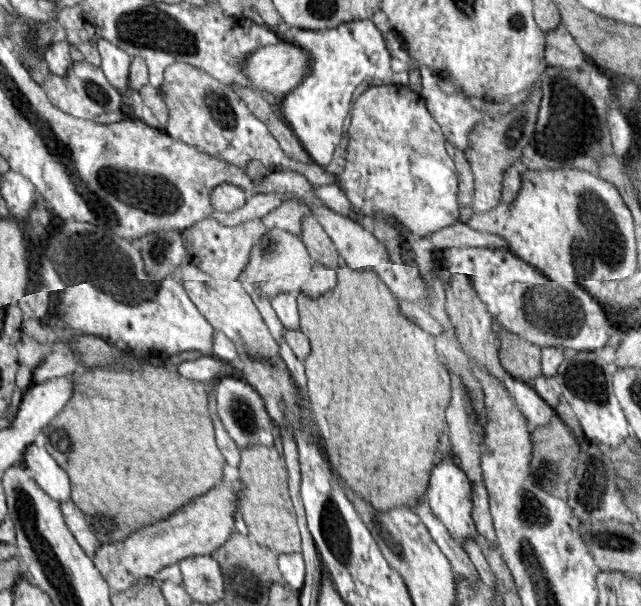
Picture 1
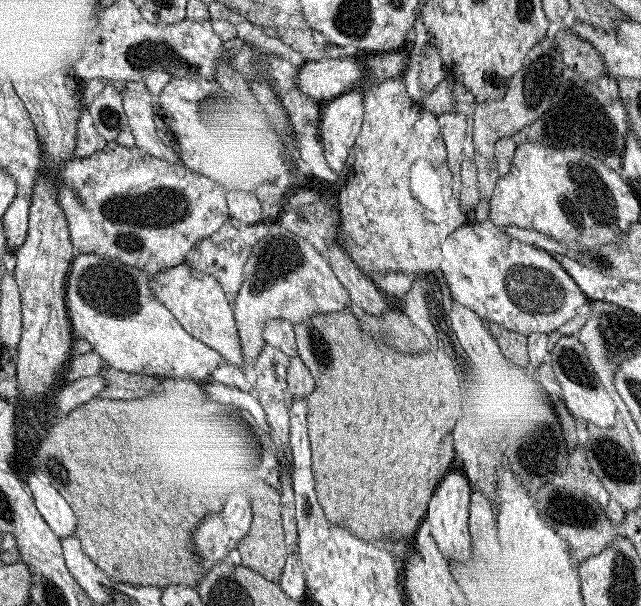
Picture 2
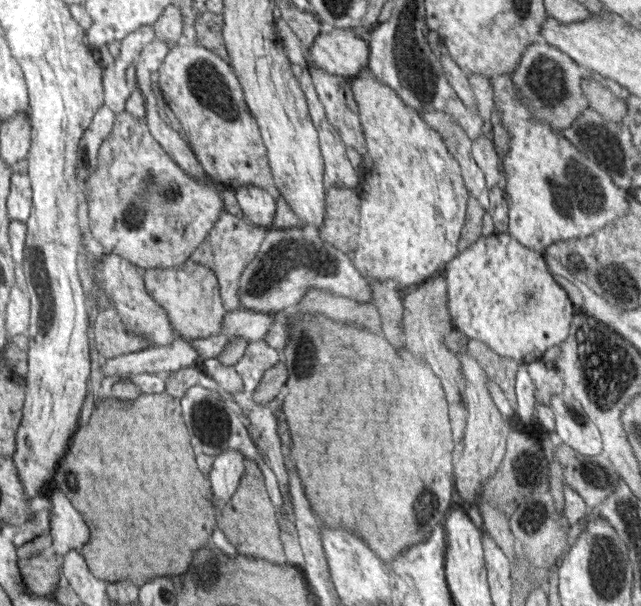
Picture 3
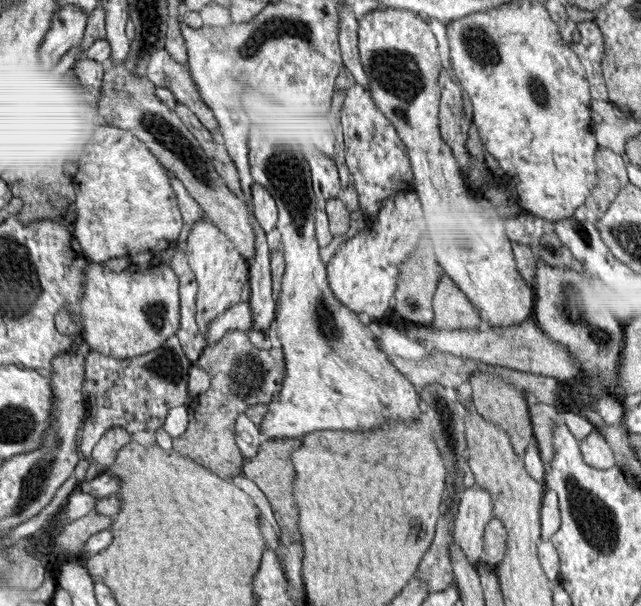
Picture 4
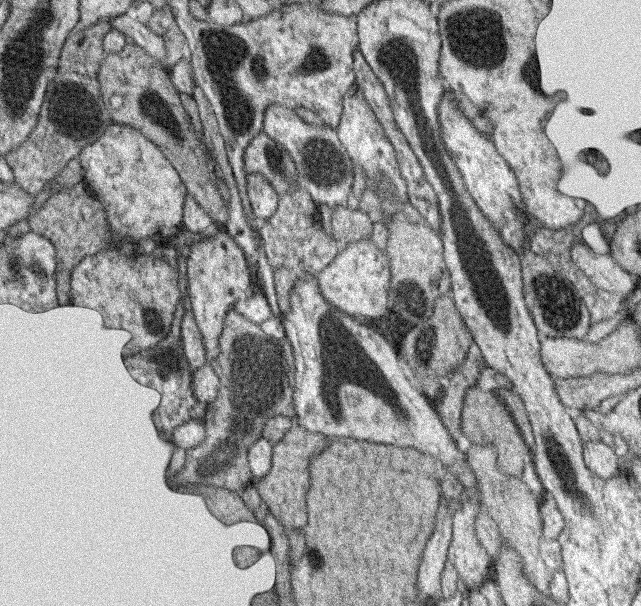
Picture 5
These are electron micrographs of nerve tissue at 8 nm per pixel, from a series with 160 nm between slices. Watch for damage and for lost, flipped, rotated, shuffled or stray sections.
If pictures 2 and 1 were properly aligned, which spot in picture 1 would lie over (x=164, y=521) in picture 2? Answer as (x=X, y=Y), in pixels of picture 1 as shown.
(x=174, y=499)

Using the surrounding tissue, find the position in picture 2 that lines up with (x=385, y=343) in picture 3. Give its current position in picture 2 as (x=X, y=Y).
(x=398, y=363)

